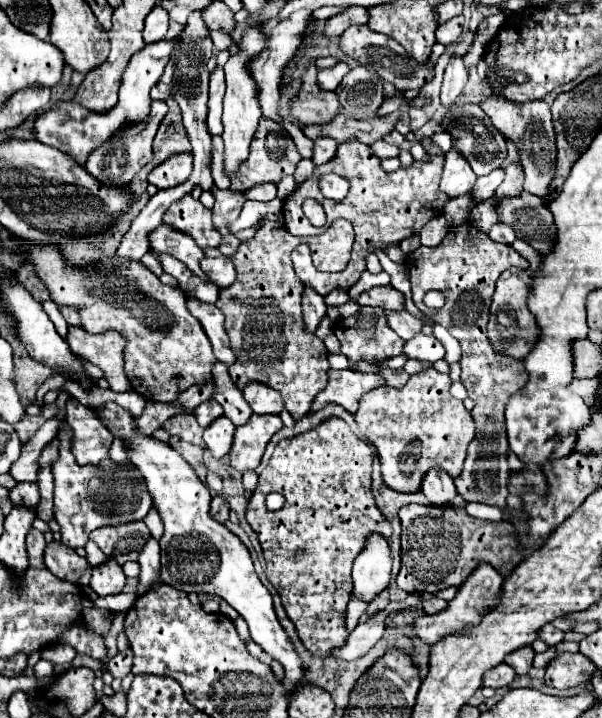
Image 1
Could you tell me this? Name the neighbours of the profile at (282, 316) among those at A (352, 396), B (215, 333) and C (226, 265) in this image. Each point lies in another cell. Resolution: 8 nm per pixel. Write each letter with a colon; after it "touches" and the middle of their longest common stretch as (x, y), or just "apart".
A: touches (318, 391)
B: touches (227, 333)
C: touches (236, 274)

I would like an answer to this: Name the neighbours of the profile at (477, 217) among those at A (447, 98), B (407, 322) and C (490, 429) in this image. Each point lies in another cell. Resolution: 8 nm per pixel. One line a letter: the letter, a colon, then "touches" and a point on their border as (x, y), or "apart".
A: apart
B: apart
C: touches (476, 227)

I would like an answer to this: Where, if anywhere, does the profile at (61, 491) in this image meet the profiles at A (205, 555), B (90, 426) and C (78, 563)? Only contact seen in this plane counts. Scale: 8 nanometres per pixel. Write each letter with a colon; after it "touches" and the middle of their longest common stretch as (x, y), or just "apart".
A: touches (145, 482)
B: touches (73, 452)
C: touches (67, 546)

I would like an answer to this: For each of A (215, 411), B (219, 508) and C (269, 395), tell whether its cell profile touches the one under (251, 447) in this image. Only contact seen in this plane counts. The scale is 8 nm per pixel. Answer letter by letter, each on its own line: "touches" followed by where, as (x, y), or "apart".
A: apart
B: apart
C: touches (265, 413)

